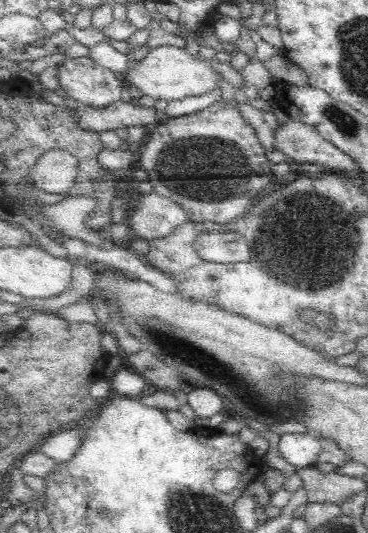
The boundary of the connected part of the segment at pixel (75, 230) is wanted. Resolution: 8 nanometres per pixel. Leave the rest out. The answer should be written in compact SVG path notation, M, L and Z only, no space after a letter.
M66 197L58 204L42 205L41 211L67 236L79 238L88 244L96 244L98 248L112 248L112 241L100 239L97 229L90 229L88 225L84 225L84 218L96 207L97 202L93 198Z

